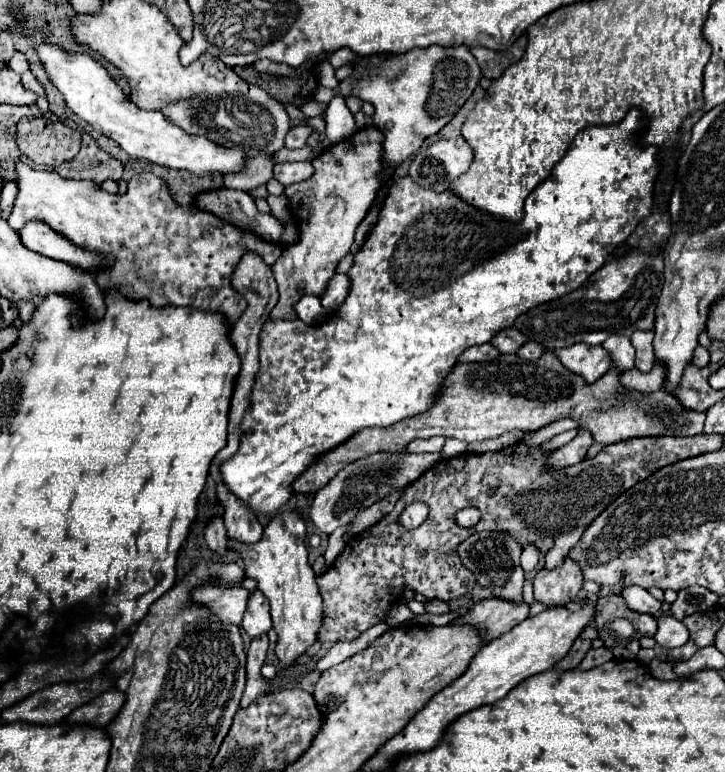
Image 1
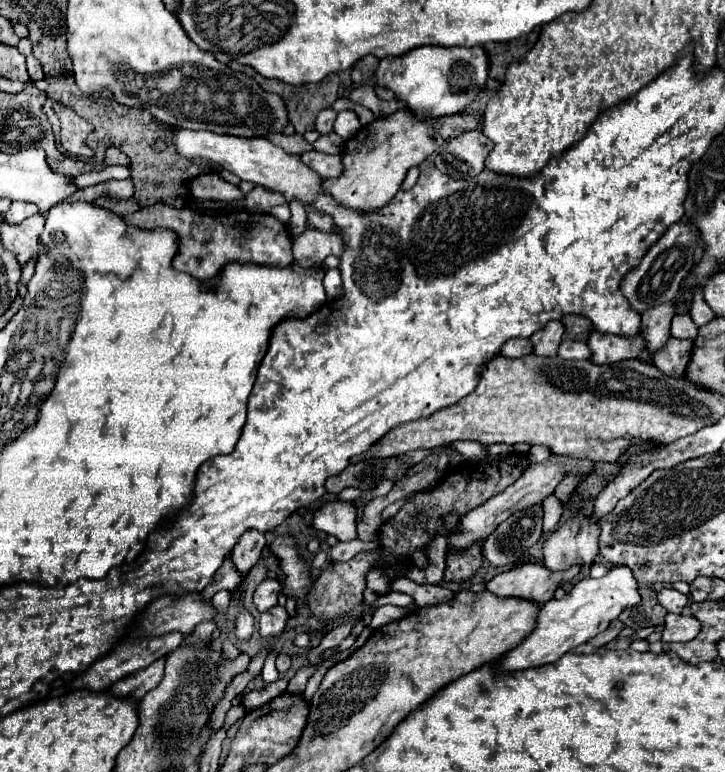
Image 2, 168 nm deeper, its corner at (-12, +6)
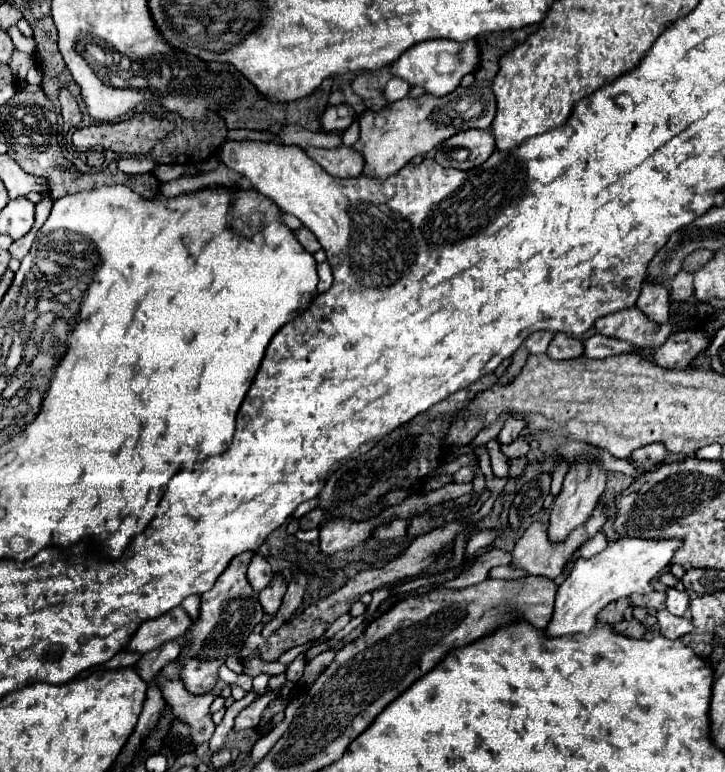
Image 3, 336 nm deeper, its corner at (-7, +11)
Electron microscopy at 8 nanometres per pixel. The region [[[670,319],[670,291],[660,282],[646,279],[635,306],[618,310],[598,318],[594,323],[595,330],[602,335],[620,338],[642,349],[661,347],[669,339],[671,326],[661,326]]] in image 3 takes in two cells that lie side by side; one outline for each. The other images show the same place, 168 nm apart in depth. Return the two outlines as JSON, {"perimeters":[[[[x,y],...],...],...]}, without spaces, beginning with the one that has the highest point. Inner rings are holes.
{"perimeters":[[[[646,279],[636,305],[647,318],[657,323],[666,323],[670,319],[669,288],[660,282]]],[[[637,305],[607,314],[594,323],[599,334],[626,340],[642,349],[658,349],[669,339],[671,326],[661,325],[642,314]]]]}

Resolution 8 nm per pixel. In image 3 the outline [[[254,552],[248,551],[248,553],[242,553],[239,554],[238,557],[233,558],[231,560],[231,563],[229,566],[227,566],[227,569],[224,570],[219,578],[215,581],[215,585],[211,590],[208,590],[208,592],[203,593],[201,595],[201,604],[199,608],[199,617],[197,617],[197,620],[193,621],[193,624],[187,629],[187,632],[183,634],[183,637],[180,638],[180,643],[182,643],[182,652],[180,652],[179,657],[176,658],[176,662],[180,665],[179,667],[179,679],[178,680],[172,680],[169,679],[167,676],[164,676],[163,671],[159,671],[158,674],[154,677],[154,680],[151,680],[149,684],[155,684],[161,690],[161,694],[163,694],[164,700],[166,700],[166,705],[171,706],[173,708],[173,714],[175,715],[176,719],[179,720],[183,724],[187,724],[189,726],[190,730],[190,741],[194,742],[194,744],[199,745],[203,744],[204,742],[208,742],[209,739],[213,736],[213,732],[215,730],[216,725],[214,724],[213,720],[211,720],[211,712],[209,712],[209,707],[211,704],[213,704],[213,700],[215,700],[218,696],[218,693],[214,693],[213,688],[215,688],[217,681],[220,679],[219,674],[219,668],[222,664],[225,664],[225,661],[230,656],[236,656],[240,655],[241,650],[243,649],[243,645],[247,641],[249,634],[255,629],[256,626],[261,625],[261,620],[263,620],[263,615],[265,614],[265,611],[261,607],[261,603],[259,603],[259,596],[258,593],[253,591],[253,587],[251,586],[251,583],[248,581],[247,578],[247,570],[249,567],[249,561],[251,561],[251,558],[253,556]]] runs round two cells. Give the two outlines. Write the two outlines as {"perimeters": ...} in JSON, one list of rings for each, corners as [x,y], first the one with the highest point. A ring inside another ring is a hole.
{"perimeters":[[[[254,552],[239,554],[233,558],[215,585],[201,595],[199,617],[180,638],[182,652],[176,658],[179,667],[179,679],[187,692],[203,695],[215,688],[220,679],[219,668],[230,656],[240,655],[249,634],[256,626],[261,625],[265,611],[259,603],[258,593],[247,578],[249,561]]],[[[159,671],[149,684],[157,685],[166,705],[173,708],[176,719],[189,726],[190,741],[199,745],[211,739],[216,725],[211,720],[209,707],[218,697],[218,693],[210,691],[203,695],[190,694],[180,680],[169,679],[164,676],[163,671]]]]}

